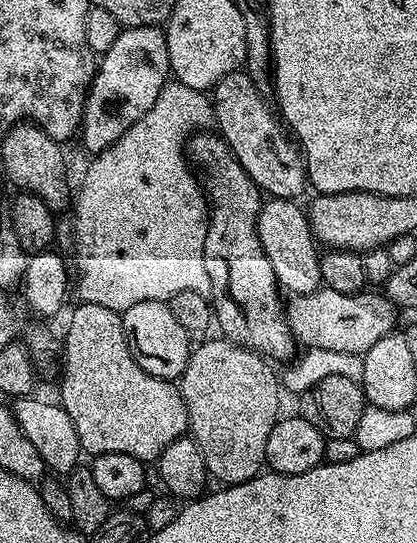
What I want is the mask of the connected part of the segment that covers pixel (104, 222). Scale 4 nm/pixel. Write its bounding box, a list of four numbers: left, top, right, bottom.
[74,80,214,313]

